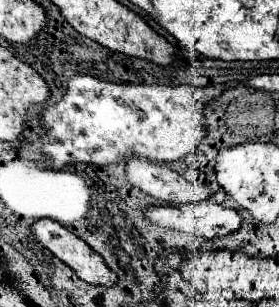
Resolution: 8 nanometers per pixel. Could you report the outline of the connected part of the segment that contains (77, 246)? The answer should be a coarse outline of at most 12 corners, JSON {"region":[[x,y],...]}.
{"region":[[39,219],[33,233],[85,283],[119,281],[99,253],[57,221]]}

